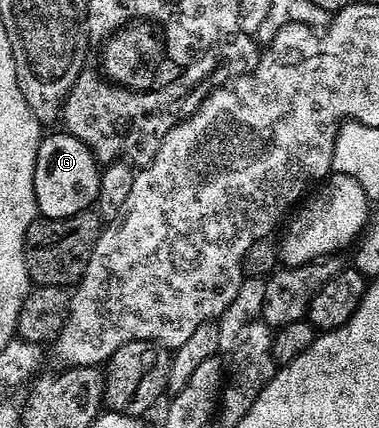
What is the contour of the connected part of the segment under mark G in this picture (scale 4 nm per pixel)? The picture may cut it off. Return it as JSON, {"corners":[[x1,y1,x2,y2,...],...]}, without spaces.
{"corners":[[60,131,42,138,37,151,37,163,33,171,33,191,39,213,45,217,61,219,88,212,95,205,99,194,100,162,71,133]]}

